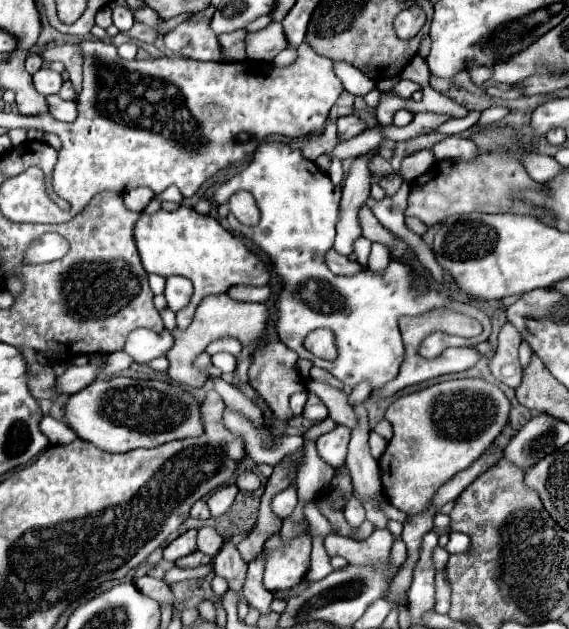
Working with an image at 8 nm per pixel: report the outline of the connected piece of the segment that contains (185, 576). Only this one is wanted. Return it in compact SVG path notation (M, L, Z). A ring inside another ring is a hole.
M205 564L205 566L197 566L197 568L171 568L167 574L165 574L165 582L173 584L173 582L179 582L179 580L199 580L199 578L205 578L209 572L211 572L211 564Z

